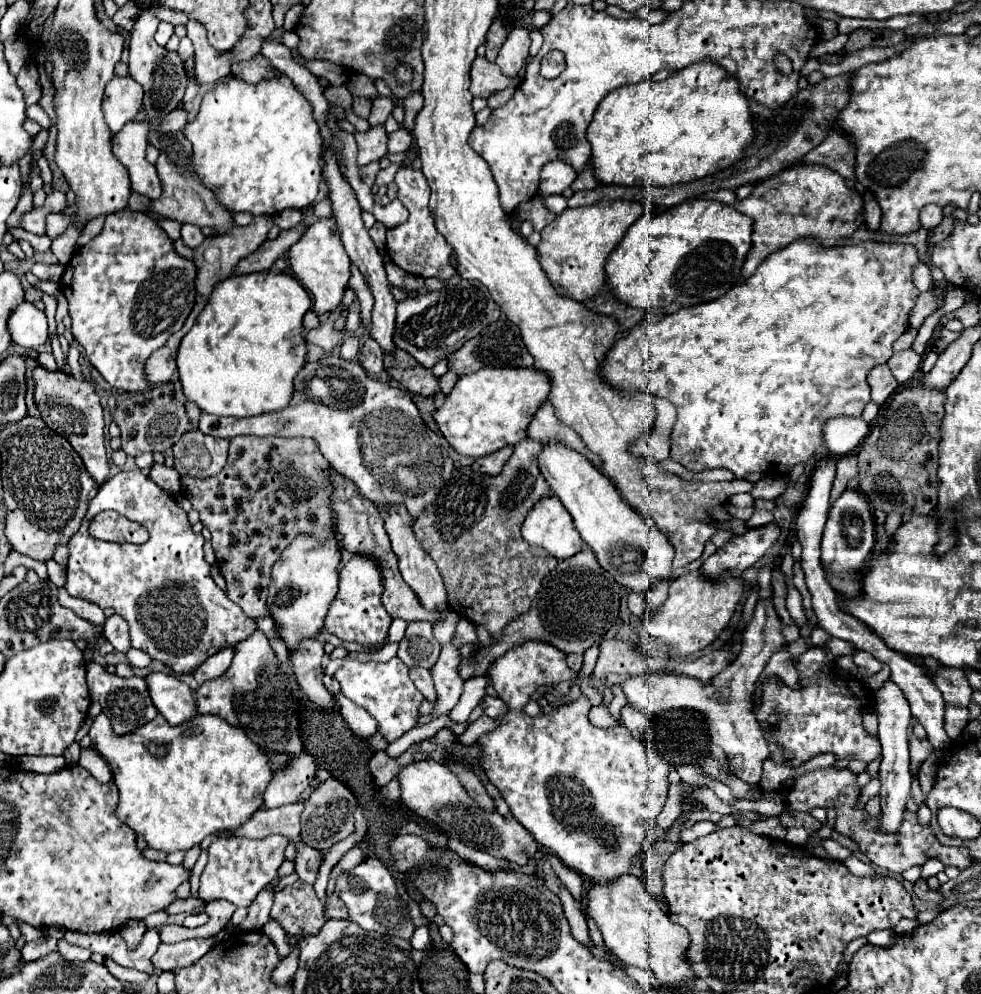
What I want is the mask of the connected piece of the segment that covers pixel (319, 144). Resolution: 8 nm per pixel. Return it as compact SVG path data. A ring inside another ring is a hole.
M277 70L273 80L261 80L261 84L245 84L245 80L229 76L213 86L203 96L201 108L183 130L193 144L193 164L203 184L211 188L219 202L233 212L251 212L275 216L287 208L303 210L315 202L319 184L323 182L323 136L313 116L309 100L295 88L295 84Z

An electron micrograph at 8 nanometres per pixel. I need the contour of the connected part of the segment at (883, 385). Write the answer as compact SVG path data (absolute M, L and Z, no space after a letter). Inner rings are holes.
M881 364L881 366L875 366L869 376L867 376L867 382L871 386L871 400L881 406L887 402L887 398L895 392L895 388L899 386L899 382L895 380L895 376L891 374L889 366L887 364Z

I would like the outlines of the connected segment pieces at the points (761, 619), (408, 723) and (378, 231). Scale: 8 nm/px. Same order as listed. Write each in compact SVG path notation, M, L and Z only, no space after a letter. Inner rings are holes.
M771 598L759 600L753 618L743 634L743 648L739 656L733 660L731 666L727 666L721 674L717 674L709 686L689 676L643 674L637 678L623 680L619 688L623 690L631 706L647 714L657 714L671 708L693 708L703 712L709 722L709 734L713 742L719 744L727 754L731 774L735 774L743 782L759 784L763 774L763 762L769 758L769 750L767 750L767 740L755 720L751 696L755 692L755 682L763 672L763 668L767 666L771 654L783 650L785 644L787 642L781 634L781 620L773 608Z
M341 658L343 666L335 672L337 682L341 684L341 692L355 702L357 706L365 708L377 720L377 732L387 740L393 742L401 738L405 732L417 726L419 722L419 706L425 700L415 684L409 680L407 666L399 658L391 658L389 662L359 662L355 658Z
M375 222L373 228L369 230L369 236L373 238L375 246L377 246L379 250L383 250L383 248L385 248L385 238L387 238L387 226L383 226L381 222Z

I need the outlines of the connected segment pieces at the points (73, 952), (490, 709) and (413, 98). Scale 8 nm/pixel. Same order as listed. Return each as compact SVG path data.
M63 938L58 941L58 949L63 955L64 959L68 962L85 962L87 954L90 954L90 956L92 954L90 950L73 946Z
M485 696L481 702L485 702L485 714L491 718L499 718L499 716L505 716L505 712L509 712L509 706L501 698Z
M417 92L417 94L411 94L407 96L405 100L395 100L397 106L403 106L405 108L405 120L403 120L403 128L405 130L413 130L413 124L415 124L415 116L421 112L423 108L423 96Z

